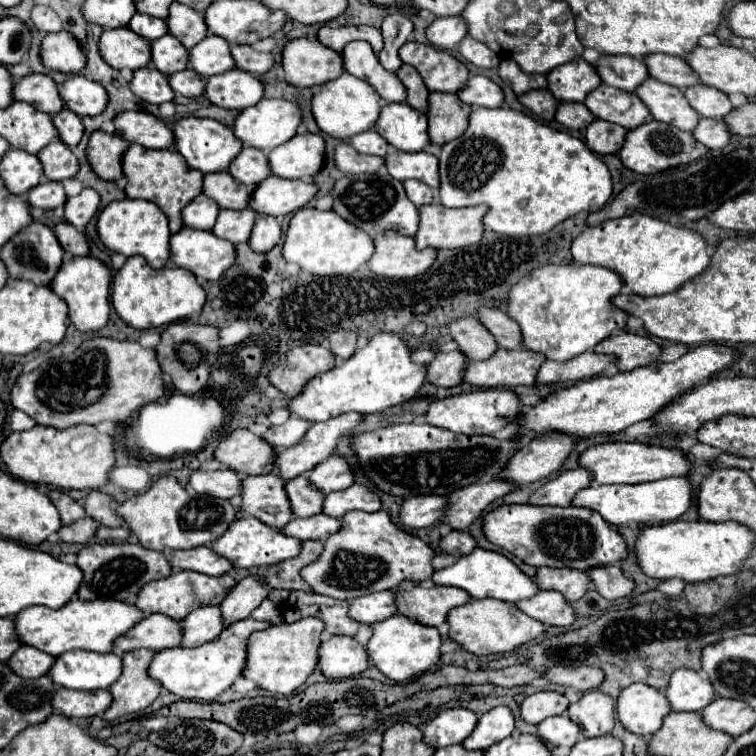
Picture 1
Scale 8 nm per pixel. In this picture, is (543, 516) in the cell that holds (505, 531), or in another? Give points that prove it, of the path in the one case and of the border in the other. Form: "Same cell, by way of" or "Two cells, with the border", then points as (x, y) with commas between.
Same cell, by way of (508, 521)

